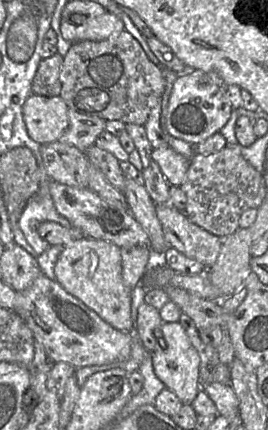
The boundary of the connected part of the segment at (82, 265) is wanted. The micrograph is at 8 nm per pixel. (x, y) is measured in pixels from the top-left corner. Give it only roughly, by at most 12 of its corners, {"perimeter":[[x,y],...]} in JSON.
{"perimeter":[[80,238],[55,280],[101,318],[132,332],[122,249]]}

